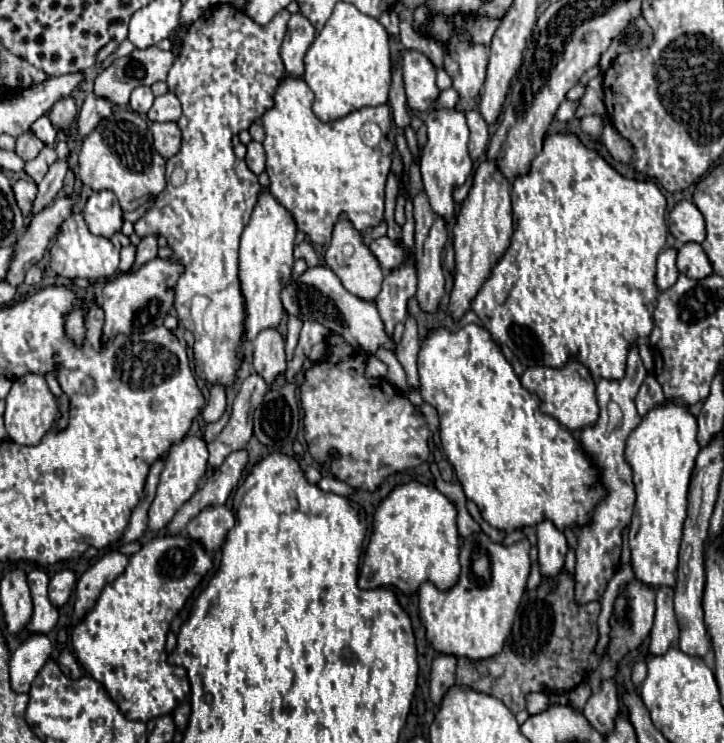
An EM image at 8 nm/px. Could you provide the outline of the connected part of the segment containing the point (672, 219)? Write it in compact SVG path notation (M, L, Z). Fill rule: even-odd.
M688 200L678 202L670 214L668 214L668 228L672 236L680 242L704 242L706 230L704 230L704 216L702 212Z

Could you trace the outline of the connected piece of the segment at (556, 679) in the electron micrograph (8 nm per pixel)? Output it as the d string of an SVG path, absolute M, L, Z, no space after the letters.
M560 570L554 578L542 578L536 590L526 590L522 596L514 618L514 628L498 654L498 660L506 666L504 676L490 678L492 684L488 684L484 660L472 662L470 658L458 658L456 682L478 688L480 692L490 692L500 700L504 698L504 704L514 714L524 710L528 692L540 692L544 686L552 690L572 690L576 684L584 682L588 674L588 656L598 642L598 614L598 600L584 606L576 604L574 578L566 570Z

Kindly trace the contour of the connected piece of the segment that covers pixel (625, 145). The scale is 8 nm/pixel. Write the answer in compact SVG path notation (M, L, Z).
M608 124L604 128L602 140L604 140L608 152L614 156L614 160L618 160L618 162L630 162L632 160L632 146L630 146L630 142L624 140L612 124Z

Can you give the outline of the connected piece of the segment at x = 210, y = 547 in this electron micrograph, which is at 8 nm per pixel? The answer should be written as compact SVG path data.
M214 506L202 510L190 520L186 532L192 540L198 540L206 552L216 552L226 540L226 532L234 526L234 514L226 506Z

